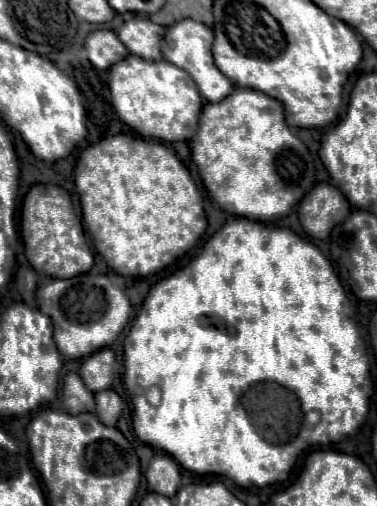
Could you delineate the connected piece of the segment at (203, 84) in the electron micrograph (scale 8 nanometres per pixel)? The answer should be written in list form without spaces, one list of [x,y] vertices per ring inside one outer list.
[[[194,19],[176,21],[174,25],[170,25],[166,29],[166,35],[162,39],[162,55],[164,55],[164,59],[170,61],[170,63],[174,63],[176,67],[182,67],[184,71],[188,71],[190,77],[194,79],[194,83],[198,85],[200,95],[206,101],[224,99],[234,89],[234,85],[226,79],[226,75],[222,75],[222,71],[218,71],[218,67],[214,63],[214,57],[212,57],[212,41],[214,41],[212,29],[206,27],[204,23],[194,21]]]

